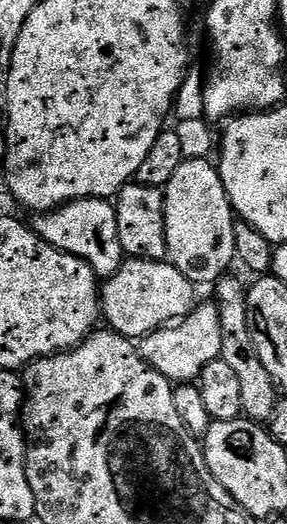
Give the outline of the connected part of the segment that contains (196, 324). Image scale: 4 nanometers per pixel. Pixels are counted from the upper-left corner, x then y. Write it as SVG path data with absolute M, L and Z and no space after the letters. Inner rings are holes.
M199 301L188 317L181 322L163 326L161 330L144 336L137 343L138 354L156 372L165 376L172 384L190 384L222 356L220 340L220 316L213 301Z

